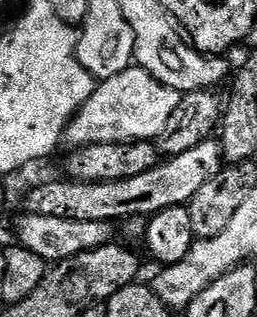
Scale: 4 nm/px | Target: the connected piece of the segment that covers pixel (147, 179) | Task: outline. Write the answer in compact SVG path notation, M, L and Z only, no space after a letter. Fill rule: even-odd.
M211 139L192 147L192 151L184 151L178 157L163 160L152 171L144 171L144 175L136 175L136 179L120 179L108 183L92 183L61 179L50 181L47 185L38 185L26 197L26 213L56 215L64 219L80 219L81 221L108 221L118 223L121 217L149 218L168 207L186 205L222 168L224 158L221 144Z

